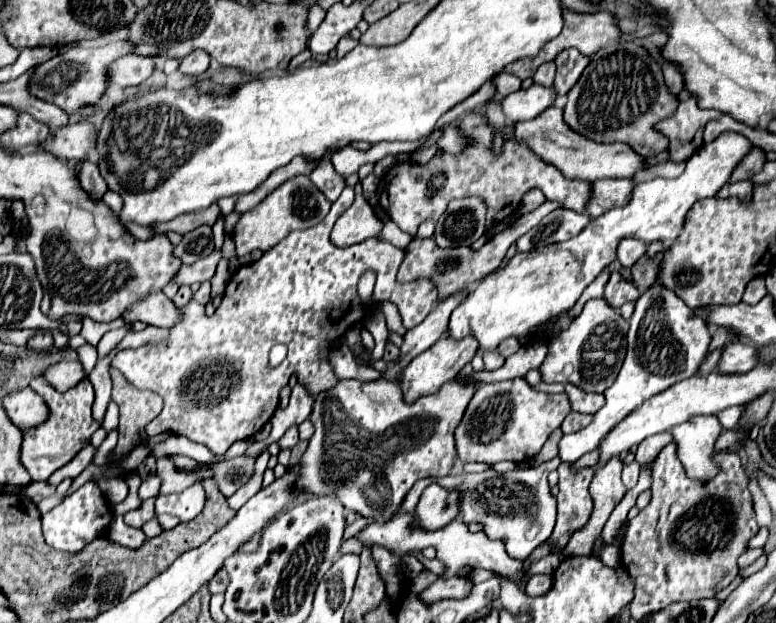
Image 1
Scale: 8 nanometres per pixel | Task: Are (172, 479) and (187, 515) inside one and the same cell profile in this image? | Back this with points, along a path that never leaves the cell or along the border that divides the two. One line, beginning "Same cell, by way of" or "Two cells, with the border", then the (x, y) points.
Two cells, with the border (160, 496), (168, 495), (171, 493), (179, 493), (197, 482)

